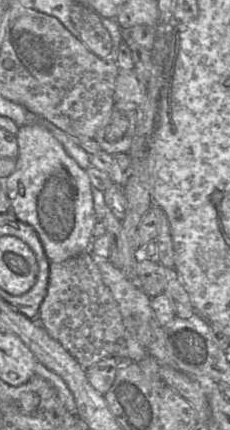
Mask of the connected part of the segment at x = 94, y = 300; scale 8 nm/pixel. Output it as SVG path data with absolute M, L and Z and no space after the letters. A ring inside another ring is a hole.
M88 251L63 262L51 262L47 294L36 320L84 369L108 357L139 362L150 355L137 341L137 334L130 334L126 329L117 301L138 301L140 290L142 287L136 288L107 258Z

